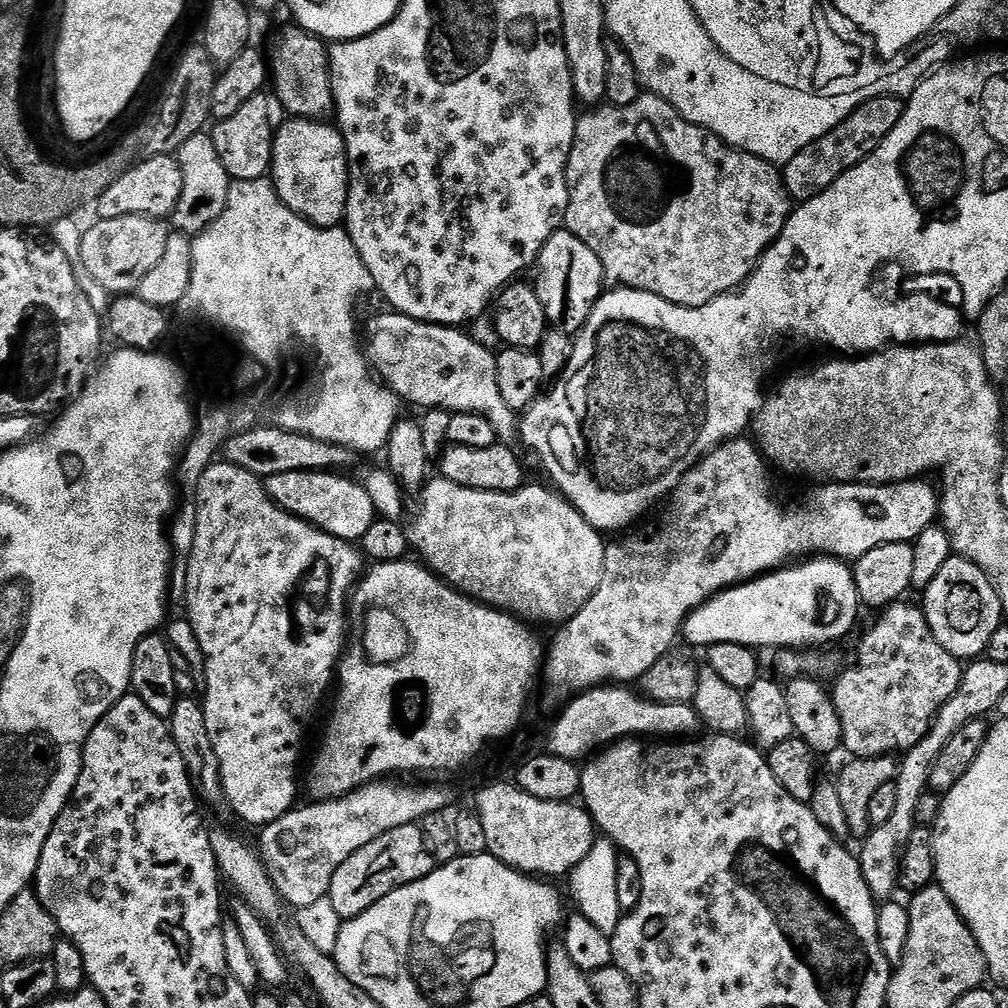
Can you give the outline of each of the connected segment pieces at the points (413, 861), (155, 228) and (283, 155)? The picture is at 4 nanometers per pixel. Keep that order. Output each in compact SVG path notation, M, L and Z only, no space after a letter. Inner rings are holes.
M420 824L398 826L398 830L386 830L382 838L366 842L362 850L354 850L354 854L338 866L326 898L333 904L341 921L352 920L370 910L370 906L382 902L386 894L394 894L394 890L426 878L437 867L436 859L430 850L426 850L423 827Z
M123 216L122 218L110 218L109 220L97 219L96 224L83 229L84 237L80 247L79 263L90 275L97 280L98 286L102 286L110 294L132 294L139 289L142 278L158 266L163 252L166 251L166 238L170 231L169 225L164 220L155 220L153 216Z
M288 118L285 121L281 128L279 125L275 129L270 173L278 198L314 226L341 227L348 201L348 155L339 127L324 120Z

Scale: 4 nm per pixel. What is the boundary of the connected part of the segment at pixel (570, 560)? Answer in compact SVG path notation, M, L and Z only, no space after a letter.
M432 478L425 483L418 499L420 499L420 509L416 512L416 521L413 522L412 528L410 524L407 529L409 545L414 549L414 552L417 552L415 555L441 580L451 584L456 591L471 596L473 600L498 608L524 622L537 620L540 624L559 626L570 618L574 618L574 614L578 614L578 610L582 610L582 606L586 606L586 602L590 602L594 590L598 590L599 584L602 583L605 537L594 526L590 526L590 522L586 522L584 515L569 500L564 499L559 492L551 487L545 486L543 488L540 484L528 482L517 492L483 492L478 489L467 489L466 486L456 485L443 478Z

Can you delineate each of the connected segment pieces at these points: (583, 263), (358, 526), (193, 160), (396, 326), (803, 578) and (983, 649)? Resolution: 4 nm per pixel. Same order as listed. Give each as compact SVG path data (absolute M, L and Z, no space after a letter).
M561 230L542 246L539 268L540 273L534 279L534 287L542 302L542 310L546 310L549 325L569 334L579 332L586 326L594 306L606 288L604 267L598 254L594 254L594 250L590 250L590 246L586 246L586 242L579 240L574 233Z
M291 472L274 474L264 480L268 497L282 510L310 522L334 538L358 542L378 519L374 502L363 483L347 480L347 475L331 472Z
M207 131L194 134L190 142L180 147L178 159L182 166L182 198L178 198L170 224L175 231L195 238L212 225L222 210L226 210L226 198L234 181L226 174L226 166L222 166L222 158L218 158L218 150L214 150L214 142Z
M383 310L368 320L368 341L363 341L364 359L369 369L394 393L401 401L417 404L420 410L445 408L447 412L473 412L482 414L494 426L497 441L512 442L518 436L518 414L510 406L506 406L506 398L502 398L502 390L498 386L498 366L496 352L483 348L472 336L464 333L460 326L447 324L427 324L402 315L395 310Z
M821 555L819 558L808 558L791 566L777 568L775 572L766 572L754 580L747 580L745 584L724 589L688 615L682 636L690 643L697 644L701 650L722 642L734 642L753 650L820 650L823 644L832 644L842 639L855 626L860 611L862 605L852 577L852 568L843 560Z
M953 555L946 566L938 570L938 578L923 589L922 596L924 616L928 619L930 630L949 654L961 662L968 662L987 653L990 634L1000 628L1002 613L998 594L981 568L974 566L974 562Z

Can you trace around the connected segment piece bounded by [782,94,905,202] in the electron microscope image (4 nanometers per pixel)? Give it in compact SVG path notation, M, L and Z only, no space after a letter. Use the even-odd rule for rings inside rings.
M887 94L859 101L855 110L845 120L838 122L838 126L834 126L830 134L818 138L818 142L810 142L806 150L798 150L798 154L794 154L794 158L790 158L790 162L782 168L784 185L793 201L803 202L822 194L822 190L834 186L834 182L838 182L838 178L842 178L846 170L854 170L858 162L874 154L874 150L882 146L882 138L886 138L886 134L890 134L890 130L898 126L904 105L905 101L901 97Z

